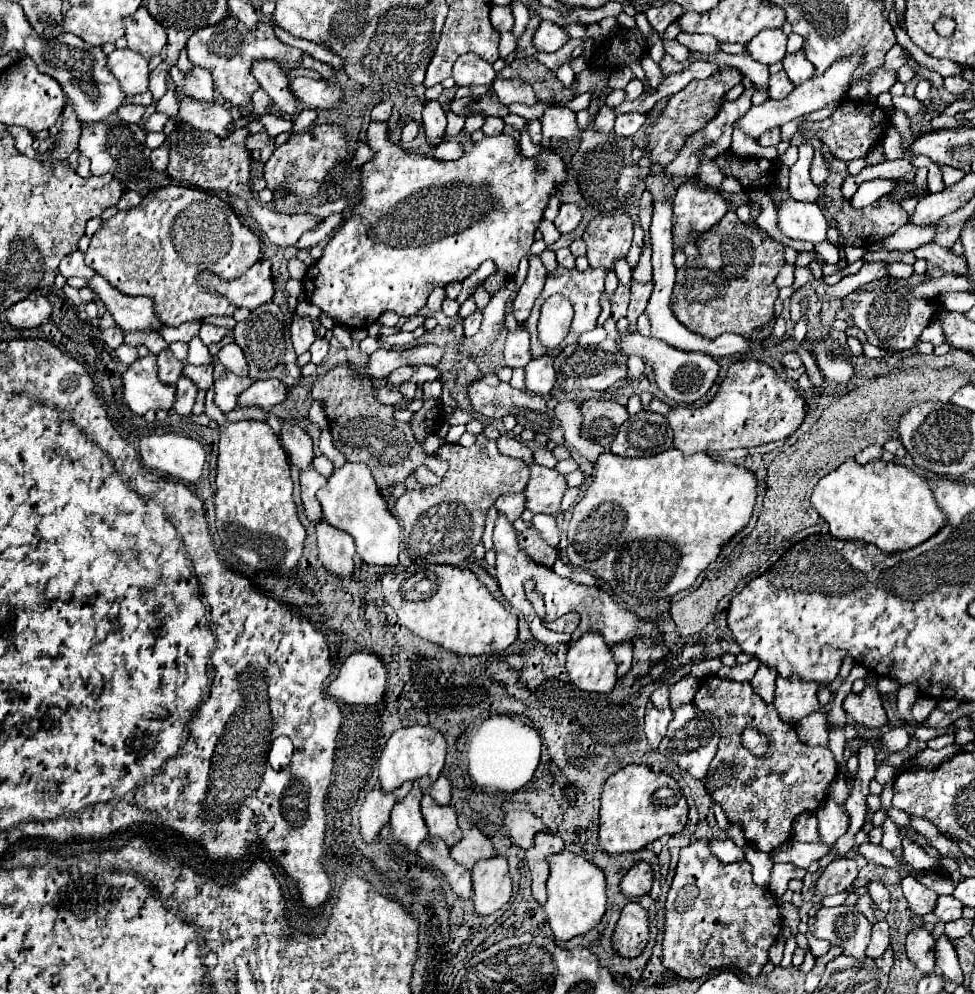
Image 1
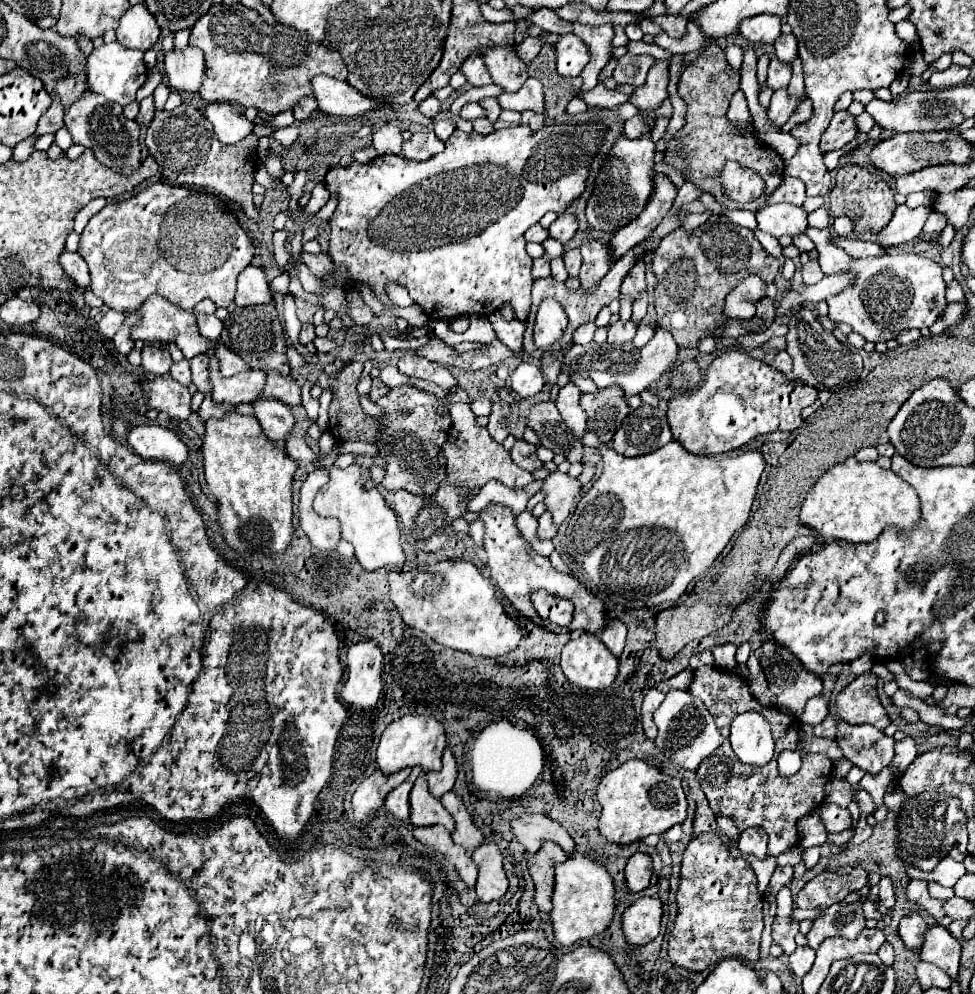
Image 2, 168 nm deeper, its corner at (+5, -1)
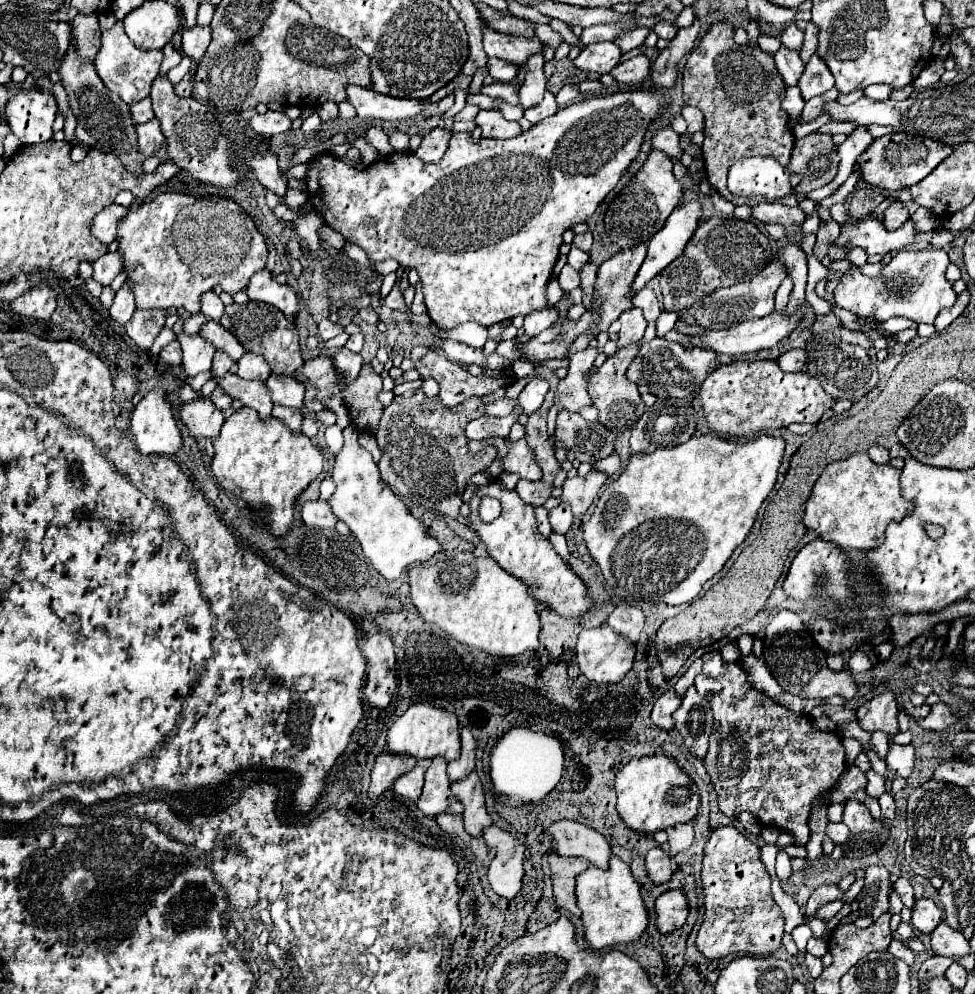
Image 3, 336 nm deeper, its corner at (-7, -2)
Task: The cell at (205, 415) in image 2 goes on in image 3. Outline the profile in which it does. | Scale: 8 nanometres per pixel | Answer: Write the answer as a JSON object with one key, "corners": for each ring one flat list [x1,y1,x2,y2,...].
{"corners":[[214,388,214,392,212,392,210,400,212,400,212,404,214,404,216,408,220,408,222,412,224,412,224,410,228,410,228,408,230,408,230,404,232,404,232,398,228,398,228,396,224,394,224,390,220,390,220,388]]}

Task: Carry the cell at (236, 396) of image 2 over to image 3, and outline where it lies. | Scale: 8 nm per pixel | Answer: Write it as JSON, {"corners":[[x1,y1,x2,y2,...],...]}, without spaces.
{"corners":[[272,374,266,382,270,394,272,394,272,402,274,404,282,404,288,408,302,408,304,404,304,386,300,382,296,382,296,378,292,376,276,376]]}

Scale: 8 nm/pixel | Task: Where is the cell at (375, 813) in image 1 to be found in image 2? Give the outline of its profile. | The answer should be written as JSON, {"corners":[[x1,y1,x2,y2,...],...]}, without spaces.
{"corners":[[404,769,392,777,384,777,380,771,374,771,366,781,360,783,360,787,356,789,354,797,352,797,352,807,354,807,354,817,356,821,366,821,372,813,376,813,384,801,386,795,396,789,400,783,406,781,406,777,410,775,410,769]]}

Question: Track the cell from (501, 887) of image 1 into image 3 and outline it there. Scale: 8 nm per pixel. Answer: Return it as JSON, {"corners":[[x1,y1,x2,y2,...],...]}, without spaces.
{"corners":[[494,824,484,828,482,838,490,848,496,848,496,856,488,866,488,880,492,884,492,890,508,900,516,898,516,894,522,888,522,876,524,876,522,860,526,846,510,832]]}

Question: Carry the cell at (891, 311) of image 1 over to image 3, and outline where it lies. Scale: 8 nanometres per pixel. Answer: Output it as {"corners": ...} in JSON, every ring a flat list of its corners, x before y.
{"corners":[[940,248,900,250,892,256,890,264,878,278,866,278,858,268,844,274,842,282,834,290,834,302,858,316,872,316,878,322,902,316,918,324,934,324,938,312,942,308,950,308,956,302,956,292,944,276,948,264,948,254]]}

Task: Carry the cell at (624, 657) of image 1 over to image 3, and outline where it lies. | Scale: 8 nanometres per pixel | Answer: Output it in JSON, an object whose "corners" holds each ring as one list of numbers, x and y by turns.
{"corners":[[618,604,616,610,608,616,606,624,608,624,612,630,616,630,616,632,628,636,632,642,638,642,638,636,640,636,642,628,644,628,644,614,642,614,642,610,636,608,636,606]]}

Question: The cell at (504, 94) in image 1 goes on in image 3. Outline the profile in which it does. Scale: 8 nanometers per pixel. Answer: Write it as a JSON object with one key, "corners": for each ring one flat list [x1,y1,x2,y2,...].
{"corners":[[482,24,482,36,484,36,484,50,488,56,504,58,506,62,512,62,518,66,526,62,532,50,542,50,542,44,538,38,512,36,506,32,498,32,488,24]]}

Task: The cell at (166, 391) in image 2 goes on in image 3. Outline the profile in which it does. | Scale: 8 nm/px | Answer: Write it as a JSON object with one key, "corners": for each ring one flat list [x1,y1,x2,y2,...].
{"corners":[[198,398,198,400,182,406,180,420,186,424,188,432,194,438,204,436,204,438,216,440,222,424,224,424,224,414,210,400]]}

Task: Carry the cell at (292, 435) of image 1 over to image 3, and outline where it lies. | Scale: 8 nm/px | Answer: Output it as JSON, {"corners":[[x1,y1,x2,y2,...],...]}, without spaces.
{"corners":[[226,372,222,378,214,378,214,382,230,396,238,398,244,406,258,410,260,418,268,418,272,412,272,400,268,398,268,388,264,382,242,380,232,372]]}

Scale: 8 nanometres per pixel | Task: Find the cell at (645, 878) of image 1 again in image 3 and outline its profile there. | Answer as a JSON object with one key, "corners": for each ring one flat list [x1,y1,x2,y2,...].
{"corners":[[660,846,658,848,652,848,646,854,646,870,648,870,648,876,652,878,652,882,656,882,656,884,668,882,670,876,672,876,670,856]]}

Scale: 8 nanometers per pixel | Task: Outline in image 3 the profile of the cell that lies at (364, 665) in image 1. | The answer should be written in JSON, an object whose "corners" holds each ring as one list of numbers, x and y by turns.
{"corners":[[386,632,370,636,364,644,364,656,368,660,368,674,364,696,376,708,386,708,396,690,396,656,394,644]]}

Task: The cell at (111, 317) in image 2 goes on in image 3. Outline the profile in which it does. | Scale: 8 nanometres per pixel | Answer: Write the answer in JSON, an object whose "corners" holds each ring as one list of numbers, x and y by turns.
{"corners":[[124,282,120,286,120,290,116,292,114,296,114,302,110,306,110,316,118,322,118,324,126,324,128,318,132,318,136,310,136,304,134,304,134,294,132,294,132,286,128,282]]}

